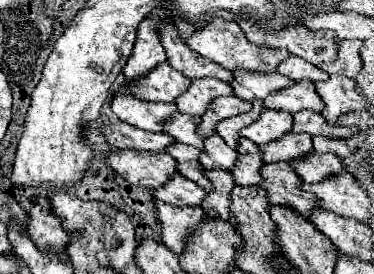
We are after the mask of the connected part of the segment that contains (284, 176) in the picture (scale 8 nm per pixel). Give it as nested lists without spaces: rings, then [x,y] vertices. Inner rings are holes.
[[[288,163],[264,165],[264,171],[262,171],[264,185],[262,187],[268,191],[270,203],[298,209],[298,213],[308,219],[308,213],[312,209],[318,209],[320,205],[316,205],[316,199],[312,197],[312,193],[300,189],[300,185],[304,183],[302,177],[288,167],[290,167]]]

